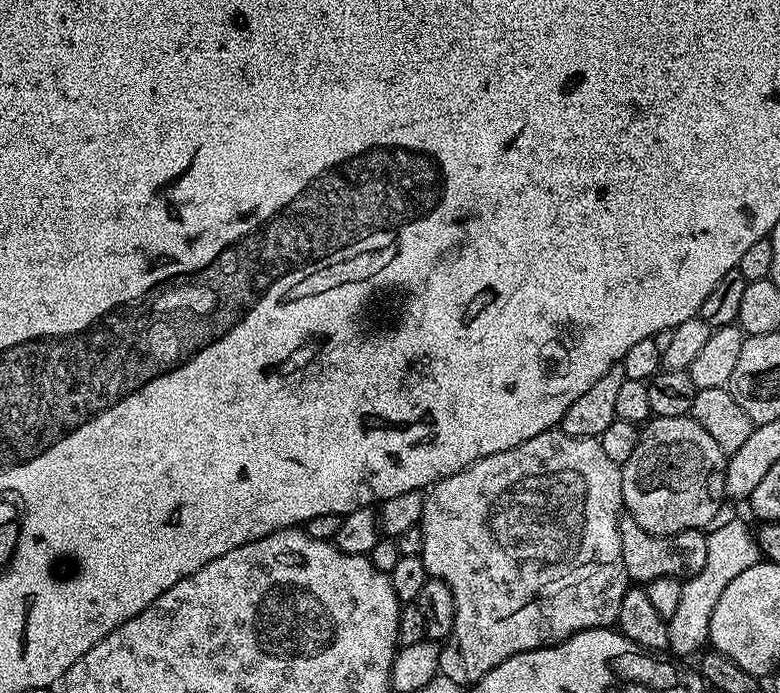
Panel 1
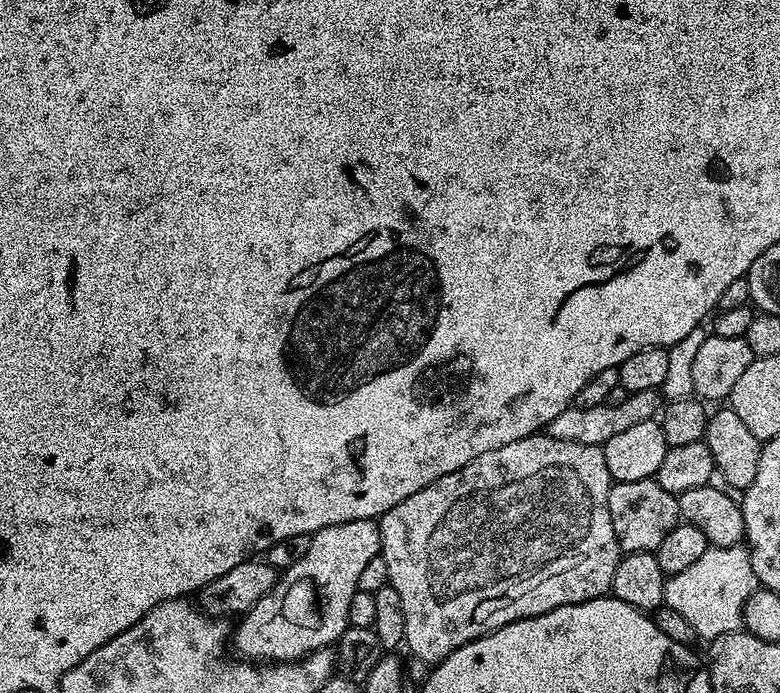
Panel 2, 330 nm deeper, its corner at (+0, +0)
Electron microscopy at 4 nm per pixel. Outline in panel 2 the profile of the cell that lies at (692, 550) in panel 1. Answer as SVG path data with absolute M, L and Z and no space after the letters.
M655 478L642 482L613 483L608 495L610 506L610 522L614 522L614 534L620 543L621 553L629 552L655 552L658 546L662 546L662 538L674 530L676 524L681 523L680 501L677 493L670 490L662 490L662 486Z

